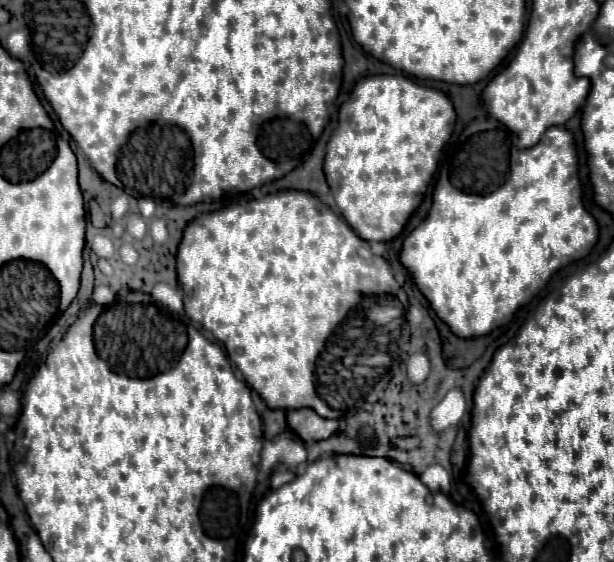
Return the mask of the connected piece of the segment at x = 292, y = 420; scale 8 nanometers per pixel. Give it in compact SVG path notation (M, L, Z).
M302 407L286 413L288 425L300 435L302 441L322 441L328 439L338 429L338 419L322 419L314 409Z

